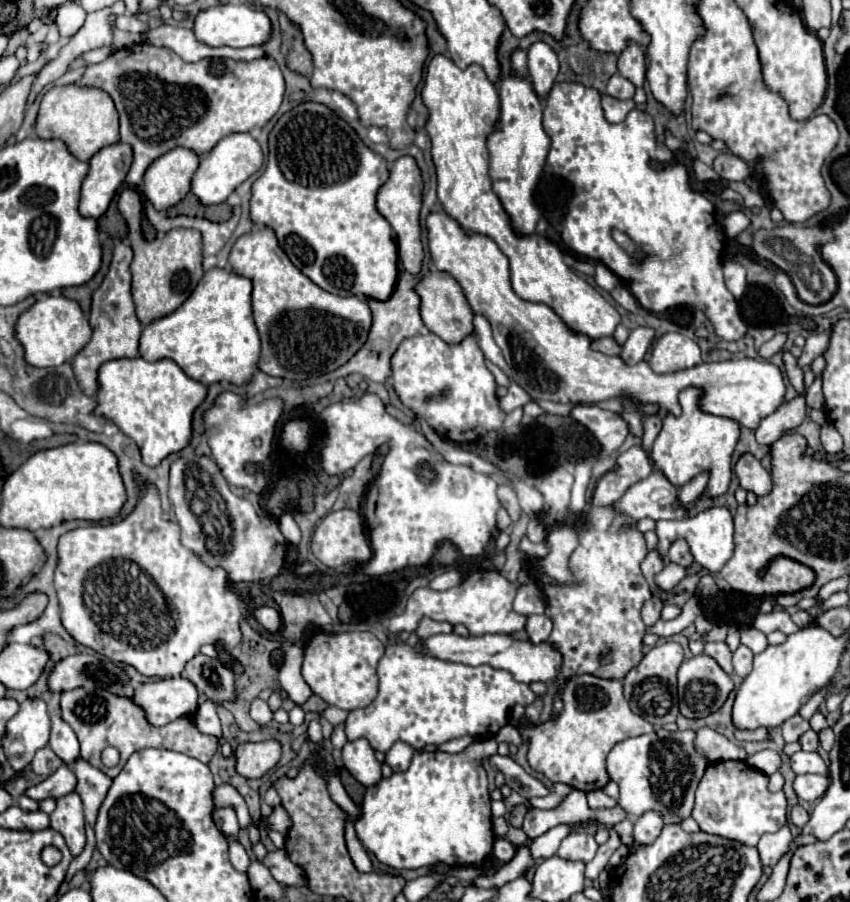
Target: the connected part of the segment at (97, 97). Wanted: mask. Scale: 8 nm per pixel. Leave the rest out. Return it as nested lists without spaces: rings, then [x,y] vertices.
[[[69,83],[63,87],[53,87],[43,95],[35,133],[43,139],[65,141],[65,145],[77,159],[89,161],[101,147],[119,141],[119,115],[113,99],[109,99],[109,95],[105,95],[105,91],[101,91],[99,87]]]

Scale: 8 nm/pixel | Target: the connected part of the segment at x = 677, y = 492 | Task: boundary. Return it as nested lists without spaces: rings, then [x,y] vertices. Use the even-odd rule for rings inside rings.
[[[653,471],[653,473],[651,473],[647,479],[641,479],[641,481],[637,481],[637,483],[633,483],[633,487],[629,487],[629,489],[625,491],[625,495],[621,495],[621,499],[617,499],[617,501],[611,505],[611,509],[613,509],[615,513],[619,513],[619,515],[623,515],[623,517],[629,517],[629,519],[635,519],[635,521],[639,521],[639,519],[645,519],[645,517],[649,517],[649,519],[655,519],[655,521],[657,521],[657,519],[683,519],[683,517],[685,517],[685,509],[683,509],[683,507],[691,509],[691,507],[697,503],[697,497],[701,495],[701,491],[703,491],[703,489],[705,489],[705,485],[707,485],[707,479],[709,479],[709,475],[707,475],[707,473],[701,473],[697,479],[693,479],[691,483],[687,483],[683,489],[675,489],[675,487],[673,487],[673,485],[671,485],[671,483],[665,479],[665,475],[663,475],[663,473],[659,473],[659,471]],[[675,499],[679,499],[679,501],[683,503],[683,507],[681,507],[681,509],[675,509],[675,505],[673,505],[673,501],[675,501]]]

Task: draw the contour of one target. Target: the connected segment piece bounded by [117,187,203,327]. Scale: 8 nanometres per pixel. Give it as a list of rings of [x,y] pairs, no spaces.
[[[125,187],[119,193],[117,207],[129,225],[129,241],[133,247],[133,301],[137,307],[137,317],[141,325],[149,325],[155,319],[161,319],[173,313],[197,287],[203,277],[201,269],[201,233],[193,229],[173,229],[163,239],[145,241],[139,227],[139,191],[133,187]]]

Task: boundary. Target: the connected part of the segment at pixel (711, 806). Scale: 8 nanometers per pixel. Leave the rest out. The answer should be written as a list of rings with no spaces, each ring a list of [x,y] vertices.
[[[717,761],[717,763],[709,763],[697,793],[695,793],[695,807],[691,817],[699,823],[699,829],[705,833],[713,833],[713,835],[721,835],[745,845],[757,845],[761,835],[765,833],[775,833],[779,831],[785,823],[787,823],[787,799],[783,795],[783,791],[779,793],[771,793],[767,789],[767,775],[753,769],[751,765],[743,763],[743,761]]]

